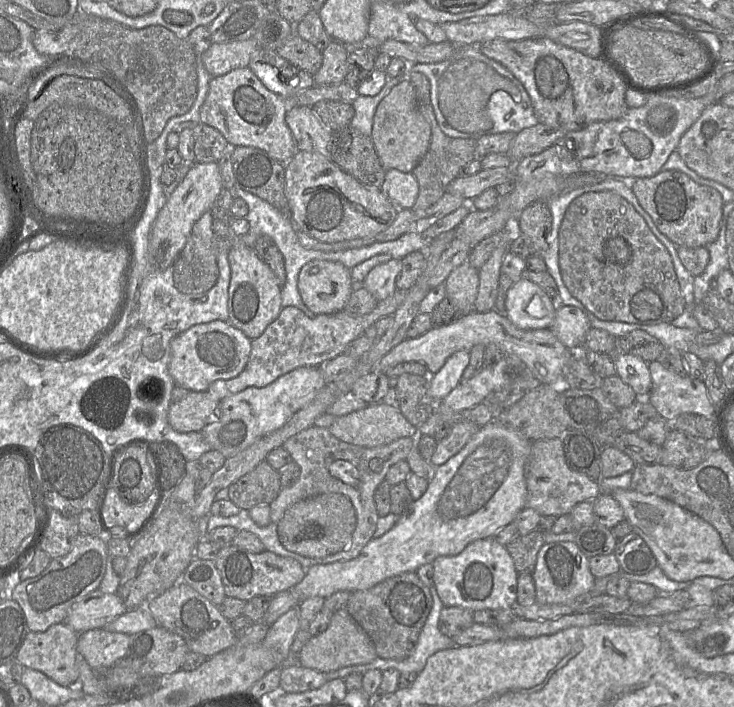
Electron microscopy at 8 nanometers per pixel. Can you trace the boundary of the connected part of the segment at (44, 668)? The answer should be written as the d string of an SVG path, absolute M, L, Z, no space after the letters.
M65 622L54 624L45 632L29 631L16 655L16 661L25 668L42 672L61 686L77 686L77 642L78 633Z

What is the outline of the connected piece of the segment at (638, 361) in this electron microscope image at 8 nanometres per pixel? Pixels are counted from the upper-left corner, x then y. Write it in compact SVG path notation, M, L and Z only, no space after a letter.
M614 353L617 375L633 388L639 397L647 397L652 389L648 363L642 358L624 353Z

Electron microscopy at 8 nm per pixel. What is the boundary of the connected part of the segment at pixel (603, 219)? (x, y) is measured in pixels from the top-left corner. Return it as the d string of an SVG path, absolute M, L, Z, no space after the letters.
M612 191L586 192L574 199L559 229L559 268L570 294L603 321L671 323L687 308L671 255L632 204Z

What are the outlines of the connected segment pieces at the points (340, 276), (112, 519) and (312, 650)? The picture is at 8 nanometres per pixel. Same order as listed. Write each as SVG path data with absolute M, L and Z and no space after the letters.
M312 260L301 268L297 287L307 308L324 315L345 308L353 293L352 282L351 271L343 264Z
M114 487L106 494L103 515L107 525L122 525L130 530L137 528L150 513L157 493L153 492L142 506L130 506L123 502Z
M345 608L335 612L328 628L323 633L312 636L299 653L301 666L323 673L329 673L346 666L367 664L377 657L372 640Z

